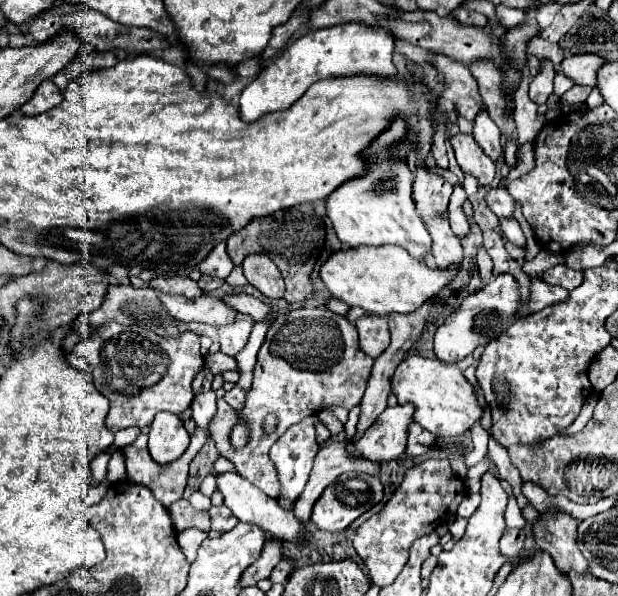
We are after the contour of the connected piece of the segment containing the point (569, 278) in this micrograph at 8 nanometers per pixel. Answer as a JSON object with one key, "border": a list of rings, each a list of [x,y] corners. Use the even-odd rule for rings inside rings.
{"border":[[[561,265],[561,267],[551,267],[551,269],[547,269],[547,271],[541,275],[541,279],[547,281],[549,285],[559,285],[559,287],[565,287],[567,291],[571,291],[571,289],[575,289],[575,287],[581,285],[583,273],[581,273],[581,271],[573,271],[573,269],[569,269],[569,267]]]}

